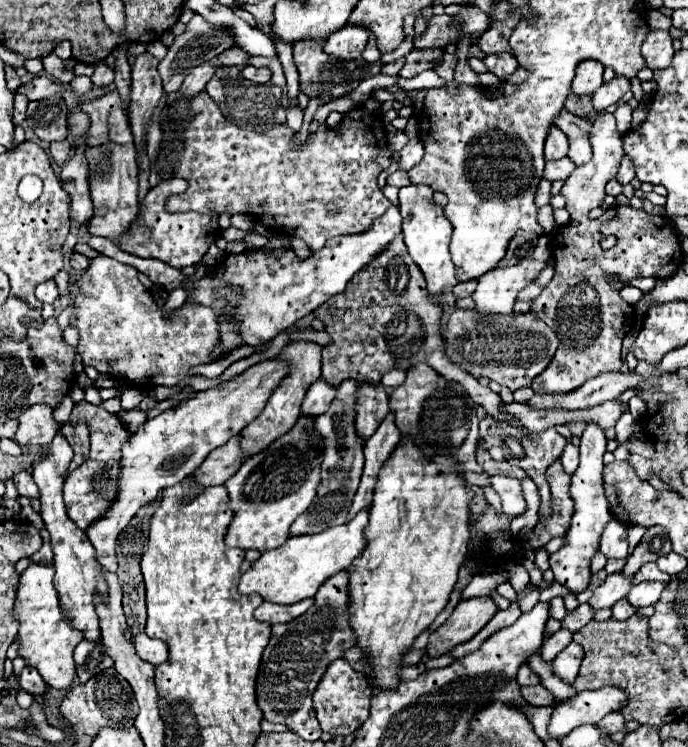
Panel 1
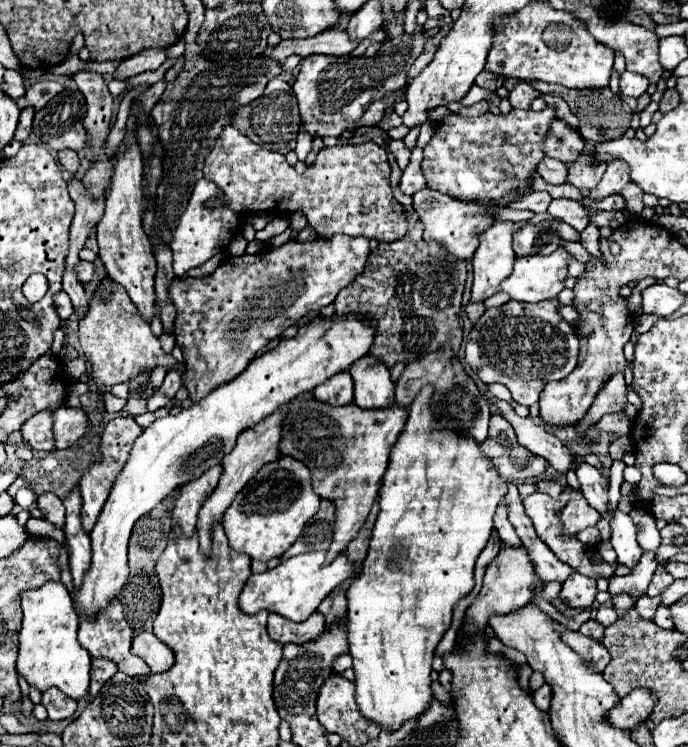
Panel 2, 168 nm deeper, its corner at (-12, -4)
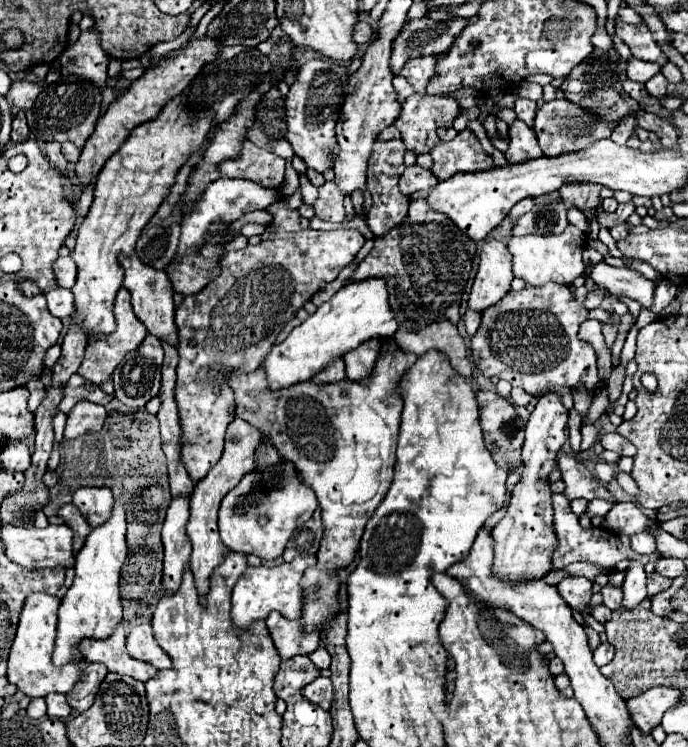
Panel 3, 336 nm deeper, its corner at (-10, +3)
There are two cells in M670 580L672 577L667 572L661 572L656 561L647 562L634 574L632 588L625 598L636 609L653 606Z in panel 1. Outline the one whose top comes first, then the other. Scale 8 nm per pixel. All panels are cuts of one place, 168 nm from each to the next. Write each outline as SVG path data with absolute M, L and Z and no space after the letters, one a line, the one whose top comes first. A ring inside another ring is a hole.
M647 562L643 564L640 570L634 574L633 584L640 582L654 581L668 585L672 577L667 572L661 572L658 564L655 562Z
M647 581L640 584L633 584L627 598L630 605L638 609L638 607L653 606L658 602L666 584L661 582Z

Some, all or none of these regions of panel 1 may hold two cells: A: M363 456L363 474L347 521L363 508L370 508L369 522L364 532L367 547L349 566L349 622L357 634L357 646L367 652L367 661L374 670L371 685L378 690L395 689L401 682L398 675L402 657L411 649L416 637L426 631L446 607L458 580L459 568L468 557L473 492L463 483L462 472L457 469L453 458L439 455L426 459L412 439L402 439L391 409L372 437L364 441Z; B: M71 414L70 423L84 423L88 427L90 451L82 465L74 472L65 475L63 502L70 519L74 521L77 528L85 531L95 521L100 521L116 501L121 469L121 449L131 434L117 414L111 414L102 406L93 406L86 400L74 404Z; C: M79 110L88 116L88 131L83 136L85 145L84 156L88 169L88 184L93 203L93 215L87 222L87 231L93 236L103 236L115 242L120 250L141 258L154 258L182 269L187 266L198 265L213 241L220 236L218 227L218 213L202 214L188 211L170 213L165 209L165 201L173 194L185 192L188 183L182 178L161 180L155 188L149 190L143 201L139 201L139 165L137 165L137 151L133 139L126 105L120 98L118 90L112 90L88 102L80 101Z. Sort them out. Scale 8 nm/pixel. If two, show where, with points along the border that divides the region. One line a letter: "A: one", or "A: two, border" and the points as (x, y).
A: two, border (402, 439), (377, 473), (377, 481), (373, 487), (372, 500), (369, 506)
B: one
C: two, border (141, 201), (135, 217), (115, 241)

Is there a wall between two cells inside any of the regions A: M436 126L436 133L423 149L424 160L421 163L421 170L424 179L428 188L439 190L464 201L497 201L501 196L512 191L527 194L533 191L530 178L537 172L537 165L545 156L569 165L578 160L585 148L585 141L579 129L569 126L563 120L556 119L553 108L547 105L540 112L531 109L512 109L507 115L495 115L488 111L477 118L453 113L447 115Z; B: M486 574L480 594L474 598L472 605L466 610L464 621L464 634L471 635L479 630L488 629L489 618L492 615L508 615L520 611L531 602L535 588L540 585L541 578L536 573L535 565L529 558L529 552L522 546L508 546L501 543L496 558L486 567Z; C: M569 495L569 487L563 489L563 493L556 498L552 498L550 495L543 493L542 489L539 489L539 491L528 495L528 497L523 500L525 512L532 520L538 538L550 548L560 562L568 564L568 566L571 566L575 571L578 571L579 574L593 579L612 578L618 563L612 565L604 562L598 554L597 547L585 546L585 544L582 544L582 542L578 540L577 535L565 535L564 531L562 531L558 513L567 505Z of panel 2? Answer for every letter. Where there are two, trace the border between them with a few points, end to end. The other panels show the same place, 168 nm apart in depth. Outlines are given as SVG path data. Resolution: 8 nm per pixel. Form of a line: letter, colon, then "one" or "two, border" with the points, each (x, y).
A: two, border (555, 119), (547, 127), (543, 140), (542, 149), (545, 155)
B: one
C: one

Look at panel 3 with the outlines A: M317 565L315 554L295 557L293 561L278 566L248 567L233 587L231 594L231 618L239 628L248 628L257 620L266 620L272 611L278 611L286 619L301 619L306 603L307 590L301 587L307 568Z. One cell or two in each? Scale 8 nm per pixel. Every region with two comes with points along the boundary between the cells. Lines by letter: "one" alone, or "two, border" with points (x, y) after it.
A: one

